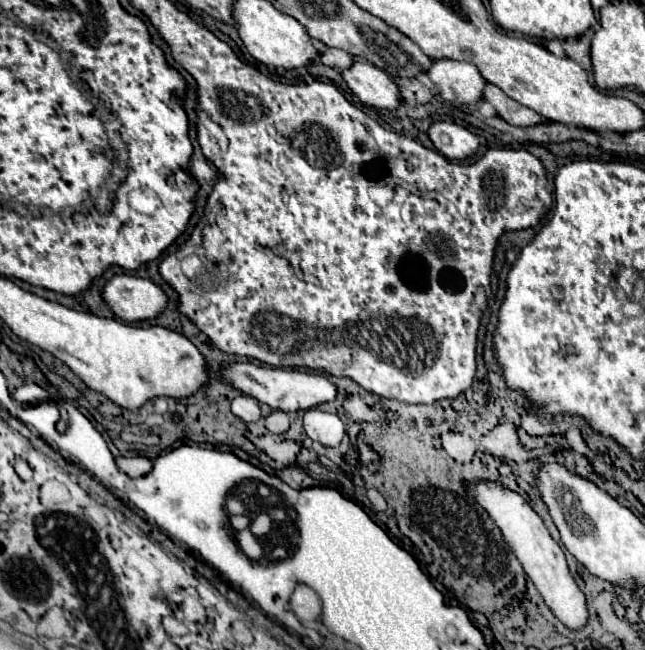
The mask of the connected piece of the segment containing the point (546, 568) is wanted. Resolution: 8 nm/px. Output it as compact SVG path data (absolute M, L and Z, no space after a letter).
M479 481L479 483L465 483L467 493L477 499L477 503L491 515L491 519L501 529L505 541L513 549L515 557L521 561L527 577L533 581L533 585L539 589L543 601L551 609L551 613L569 629L581 631L587 625L589 611L585 603L583 591L577 587L575 579L569 573L565 553L561 547L553 541L547 527L543 525L541 517L531 509L531 505L515 491L503 489L499 483L491 481Z

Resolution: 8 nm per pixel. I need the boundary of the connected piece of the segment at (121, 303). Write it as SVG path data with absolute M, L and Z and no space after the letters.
M113 275L101 289L103 303L123 321L145 321L163 313L165 293L149 279L135 275Z

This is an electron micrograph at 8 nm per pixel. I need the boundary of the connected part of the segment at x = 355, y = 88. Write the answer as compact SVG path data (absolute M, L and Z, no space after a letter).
M353 61L347 69L337 69L349 91L365 105L377 109L395 109L401 101L399 87L391 77L369 61Z

